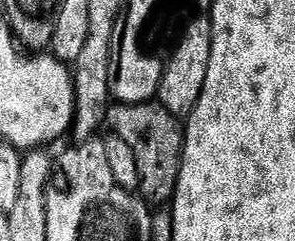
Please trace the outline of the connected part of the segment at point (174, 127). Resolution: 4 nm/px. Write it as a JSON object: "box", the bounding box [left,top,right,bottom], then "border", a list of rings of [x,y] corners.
{"box":[108,100,186,207],"border":[[[152,100],[131,105],[111,104],[108,125],[114,128],[111,129],[113,136],[128,143],[128,148],[136,158],[136,168],[140,170],[137,192],[142,200],[151,207],[169,206],[173,202],[174,192],[178,190],[182,149],[186,146],[183,122],[173,117],[157,100]]]}

